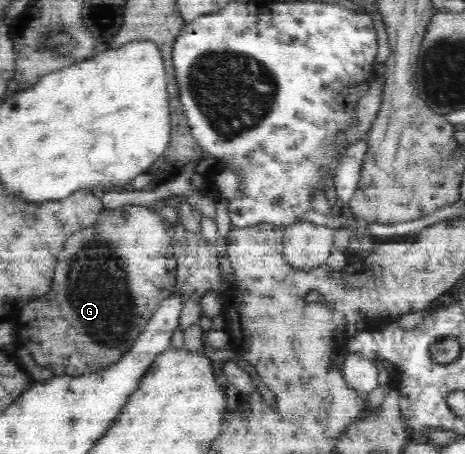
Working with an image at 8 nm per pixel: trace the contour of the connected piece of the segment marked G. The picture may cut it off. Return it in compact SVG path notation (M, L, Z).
M123 205L116 209L103 211L95 224L73 232L73 235L64 243L57 256L53 289L50 289L37 300L30 301L20 309L20 317L17 319L20 346L24 347L27 353L33 357L33 364L37 363L39 367L51 369L55 376L71 375L73 377L81 377L81 375L87 373L97 373L117 363L133 347L133 342L141 335L145 323L155 313L155 309L159 307L159 304L171 294L174 294L177 260L172 255L173 248L171 248L171 240L169 240L168 225L164 222L162 216L157 213L156 208L148 208L144 205Z

